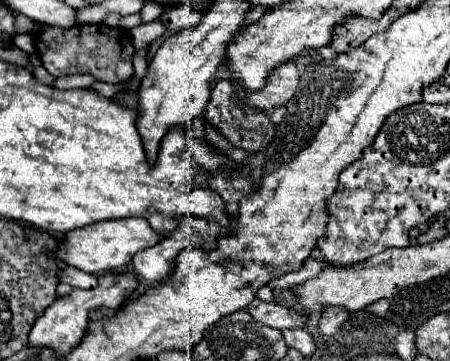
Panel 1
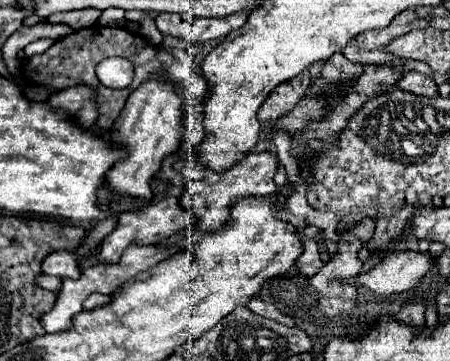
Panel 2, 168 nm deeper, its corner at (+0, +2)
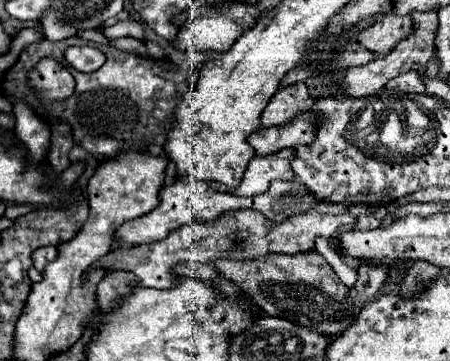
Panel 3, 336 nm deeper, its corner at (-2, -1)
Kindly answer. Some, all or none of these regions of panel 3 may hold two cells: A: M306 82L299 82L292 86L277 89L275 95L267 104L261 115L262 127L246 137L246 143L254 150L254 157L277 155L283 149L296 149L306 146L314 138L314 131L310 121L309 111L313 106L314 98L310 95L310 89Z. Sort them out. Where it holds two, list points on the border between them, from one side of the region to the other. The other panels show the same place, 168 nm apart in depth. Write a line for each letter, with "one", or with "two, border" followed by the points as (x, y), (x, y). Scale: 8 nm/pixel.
A: two, border (308, 111), (301, 112), (290, 122), (282, 126), (262, 127)

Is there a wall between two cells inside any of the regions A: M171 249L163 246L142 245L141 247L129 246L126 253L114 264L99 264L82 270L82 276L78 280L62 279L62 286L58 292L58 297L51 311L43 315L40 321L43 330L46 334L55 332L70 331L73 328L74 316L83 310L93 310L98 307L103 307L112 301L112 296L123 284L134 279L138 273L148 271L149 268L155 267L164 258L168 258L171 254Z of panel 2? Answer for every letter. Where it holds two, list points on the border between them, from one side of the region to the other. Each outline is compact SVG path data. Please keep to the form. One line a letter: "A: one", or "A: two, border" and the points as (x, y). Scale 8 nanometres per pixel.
A: two, border (111, 296), (105, 293), (93, 293), (83, 303), (84, 309)

